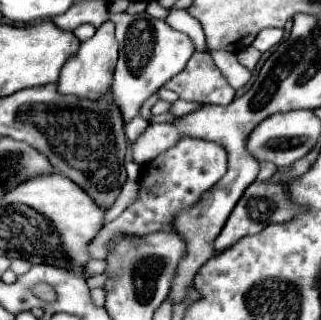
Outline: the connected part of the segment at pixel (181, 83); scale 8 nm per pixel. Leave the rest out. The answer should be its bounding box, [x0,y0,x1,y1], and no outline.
[165,52,235,104]

